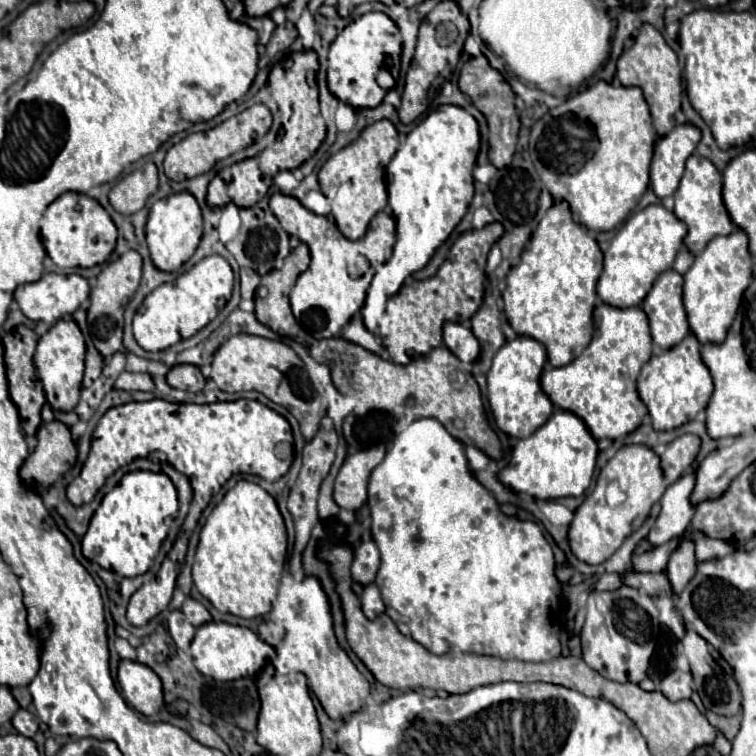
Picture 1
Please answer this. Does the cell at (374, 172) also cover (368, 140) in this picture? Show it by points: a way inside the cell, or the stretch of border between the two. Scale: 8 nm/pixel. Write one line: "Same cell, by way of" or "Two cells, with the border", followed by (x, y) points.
Same cell, by way of (371, 157)

